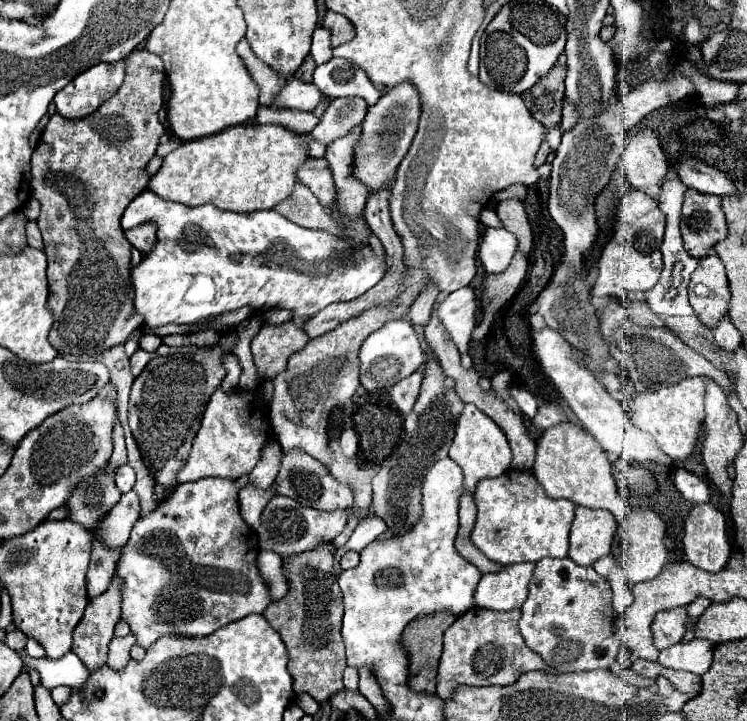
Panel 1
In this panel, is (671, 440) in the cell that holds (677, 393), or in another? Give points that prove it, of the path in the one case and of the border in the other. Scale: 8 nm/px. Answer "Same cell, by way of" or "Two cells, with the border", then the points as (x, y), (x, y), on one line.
Same cell, by way of (676, 417)

